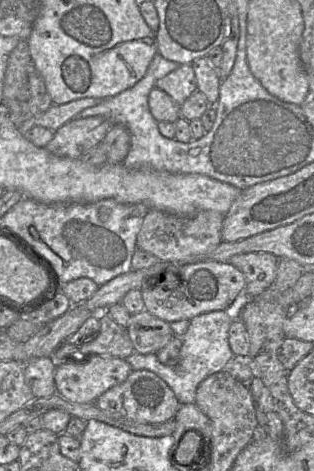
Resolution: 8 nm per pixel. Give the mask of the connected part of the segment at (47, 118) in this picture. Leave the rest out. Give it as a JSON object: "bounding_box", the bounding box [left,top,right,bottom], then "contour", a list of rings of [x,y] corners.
{"bounding_box":[18,98,102,134],"contour":[[[81,98],[66,104],[52,104],[42,114],[36,115],[22,123],[18,130],[24,134],[34,126],[42,126],[55,132],[61,126],[75,118],[80,112],[86,108],[100,104],[101,101],[102,98]]]}

